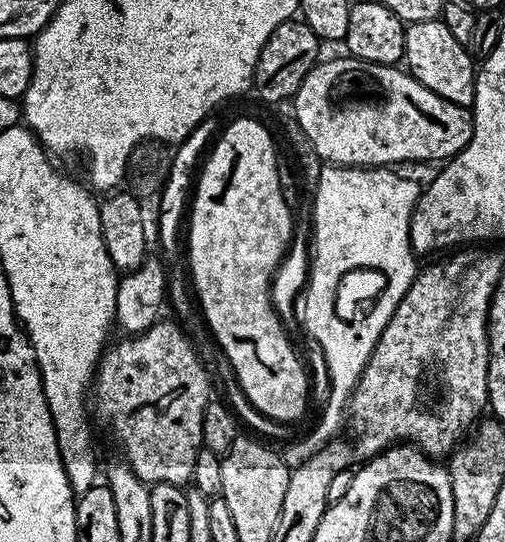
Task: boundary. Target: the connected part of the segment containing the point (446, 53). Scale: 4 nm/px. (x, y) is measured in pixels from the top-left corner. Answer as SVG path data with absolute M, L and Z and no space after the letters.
M440 19L412 21L406 25L404 65L409 74L429 91L434 91L436 95L454 104L473 106L475 58L467 46L462 45L452 36L452 31L448 31L448 27Z

